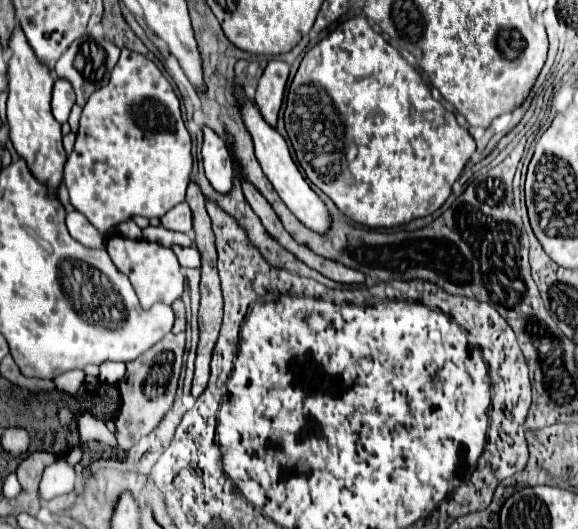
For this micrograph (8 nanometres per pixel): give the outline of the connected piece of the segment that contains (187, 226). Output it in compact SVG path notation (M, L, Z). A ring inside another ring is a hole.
M181 202L175 208L171 208L163 218L161 218L161 226L175 230L175 232L185 232L189 234L193 228L193 216L191 216L191 208Z

